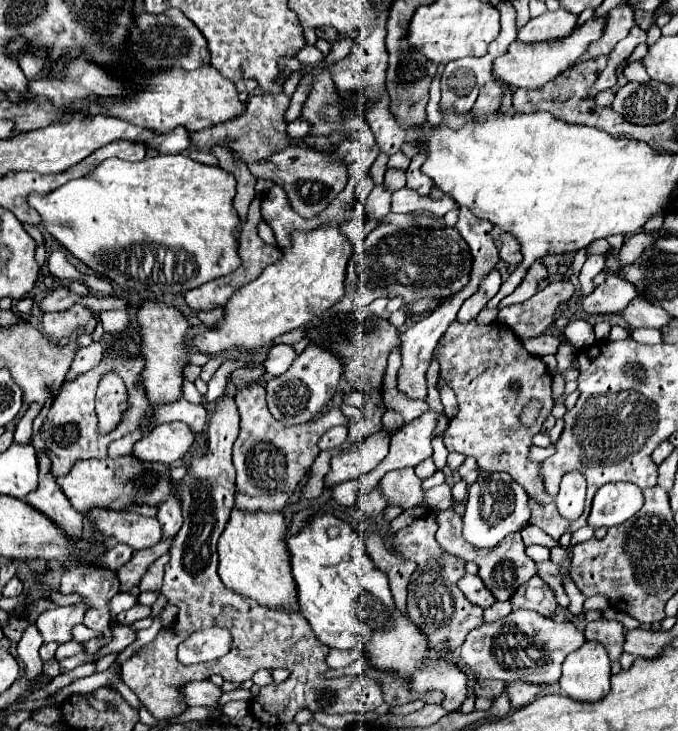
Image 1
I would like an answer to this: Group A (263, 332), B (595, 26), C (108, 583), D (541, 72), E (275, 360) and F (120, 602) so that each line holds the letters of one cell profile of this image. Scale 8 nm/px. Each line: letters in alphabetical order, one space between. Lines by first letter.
A
B D
C
E
F

